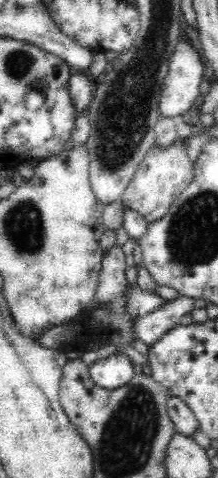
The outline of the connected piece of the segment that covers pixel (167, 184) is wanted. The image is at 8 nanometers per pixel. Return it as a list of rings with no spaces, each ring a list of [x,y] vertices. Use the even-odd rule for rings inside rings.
[[[177,138],[169,146],[156,144],[151,150],[147,150],[133,178],[130,178],[129,185],[120,197],[122,205],[141,214],[148,223],[159,220],[193,182],[194,163],[189,159],[187,143],[183,139]]]

